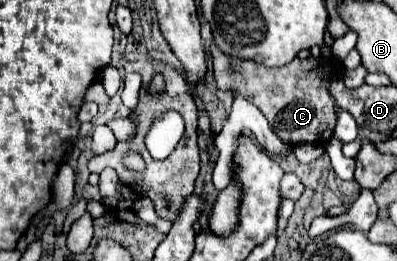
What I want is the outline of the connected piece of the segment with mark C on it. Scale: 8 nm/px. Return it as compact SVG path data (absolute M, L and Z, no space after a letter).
M215 44L211 46L213 54L213 68L215 68L215 82L219 90L231 90L241 94L247 102L257 106L263 116L269 120L273 132L287 142L289 146L297 146L301 142L309 142L315 146L325 146L337 122L335 102L329 94L329 84L333 78L341 78L343 66L335 58L327 60L323 56L299 60L295 58L283 68L267 68L255 60L239 60L225 52L221 52Z

